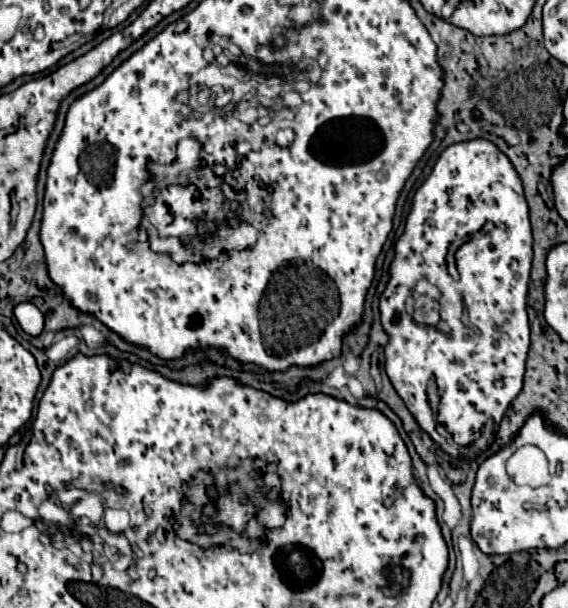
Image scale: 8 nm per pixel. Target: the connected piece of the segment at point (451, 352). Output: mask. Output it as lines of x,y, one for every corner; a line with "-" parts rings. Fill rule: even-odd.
478,138
478,140
470,140
470,142
460,142
460,144
452,144
452,146
448,146
448,148
446,148
446,150
444,150
444,152
442,152
442,154
440,154
440,156
439,156
439,158
438,158
438,162
436,162
436,166
434,166
434,170
432,170
432,174
430,174
430,176
428,176
428,178
426,178
426,182
424,182
424,184
422,184
422,186
420,186
420,188
418,188
418,190
416,190
416,194
414,194
414,202
412,202
412,210
410,210
410,214
408,214
408,220
406,220
406,230
404,230
404,234
402,234
402,238
400,238
400,240
398,240
398,242
396,242
396,258
394,258
394,262
392,262
392,264
390,264
390,282
388,282
388,286
386,286
386,290
384,290
384,294
382,294
382,298
380,298
380,314
382,314
382,326
384,326
384,330
386,330
386,334
388,334
388,336
390,336
390,340
388,340
388,344
386,344
386,348
384,348
384,354
386,354
386,374
388,374
388,378
390,378
390,382
392,382
392,386
394,386
394,388
396,388
396,392
398,392
398,396
400,396
400,398
402,398
402,400
404,400
404,404
406,404
406,408
408,408
408,410
410,410
410,412
412,412
412,416
414,416
414,418
416,418
416,422
418,422
418,426
420,426
420,428
422,428
422,430
424,430
424,432
428,432
428,434
430,434
430,438
432,438
432,440
434,440
434,442
438,442
438,444
442,444
442,446
444,446
444,438
442,438
442,436
440,436
440,434
438,434
438,432
436,432
436,420
434,420
434,416
432,416
432,410
430,410
430,404
428,404
428,394
426,394
426,384
428,384
428,378
430,378
430,376
432,376
432,374
436,374
436,384
438,384
438,388
440,388
440,398
442,398
442,400
440,400
440,408
438,408
438,422
440,422
440,424
442,424
442,426
444,426
444,428
446,428
446,430
448,430
448,432
450,432
450,434
452,434
452,440
454,440
454,442
456,442
456,444
460,444
460,446
470,446
470,444
474,444
474,442
476,442
476,440
478,440
478,438
480,438
480,432
482,432
482,428
484,428
484,424
486,424
486,422
488,422
488,420
490,420
490,418
500,418
500,422
502,422
502,418
504,418
504,412
506,412
506,410
508,410
508,406
510,406
510,402
512,402
512,400
514,400
514,398
516,398
516,396
518,396
518,394
520,394
520,390
522,390
522,384
524,384
524,374
526,374
526,358
528,358
528,350
530,350
530,326
528,326
528,314
526,314
526,302
528,302
528,280
530,280
530,264
532,264
532,228
531,228
531,224
530,224
530,219
529,219
529,214
528,214
528,204
526,204
526,200
524,200
524,192
522,192
522,184
520,184
520,182
518,182
518,174
516,174
516,170
514,170
514,166
512,166
512,164
510,164
510,160
508,160
508,158
506,158
506,156
504,156
504,154
502,154
502,152
500,152
500,150
498,150
498,148
496,148
496,146
494,146
494,144
492,144
492,142
488,142
488,140
482,140
482,138
-
476,166
480,166
480,170
486,170
486,166
490,166
490,168
488,168
488,170
490,170
490,178
486,178
486,176
484,176
484,174
478,174
478,172
476,172
-
482,226
483,226
483,231
484,231
484,232
486,232
486,234
474,234
474,232
478,232
478,230
480,230
480,228
482,228
-
422,278
426,278
426,280
430,280
430,282
432,282
432,284
434,284
434,286
436,286
436,288
438,288
438,290
440,290
440,292
442,292
442,310
444,310
444,314
442,314
442,320
440,320
440,322
438,322
438,324
436,324
436,326
426,326
426,324
418,324
418,322
414,322
414,320
412,320
412,318
410,318
410,314
408,314
408,312
406,312
406,308
404,308
404,300
406,300
406,298
408,298
408,294
410,294
410,290
412,290
412,288
414,288
414,286
416,286
416,282
418,282
418,280
422,280

